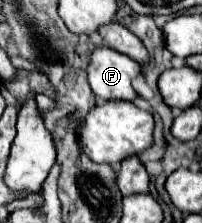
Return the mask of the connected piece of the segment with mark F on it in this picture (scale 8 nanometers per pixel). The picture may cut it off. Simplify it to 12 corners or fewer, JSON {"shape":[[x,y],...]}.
{"shape":[[106,46],[86,68],[98,100],[134,100],[140,64]]}

